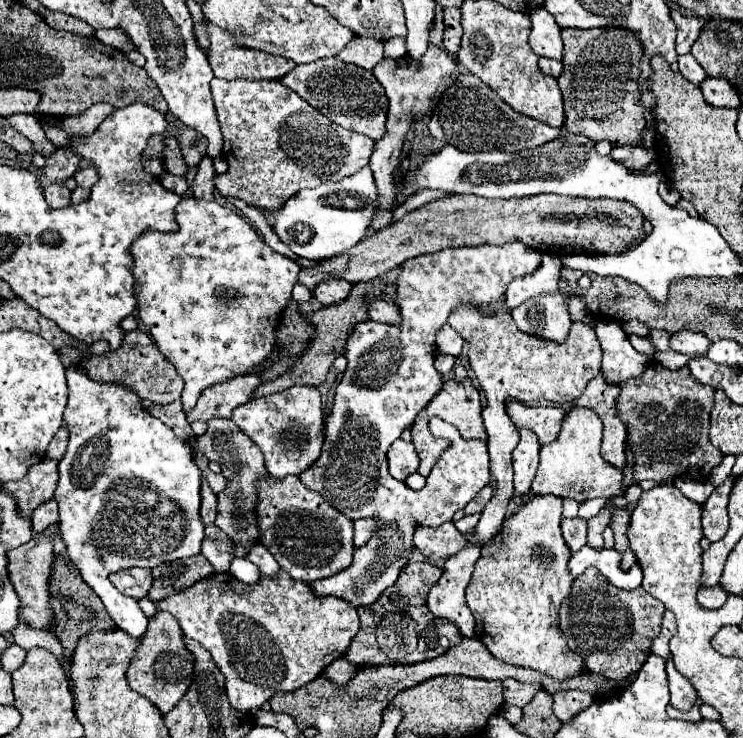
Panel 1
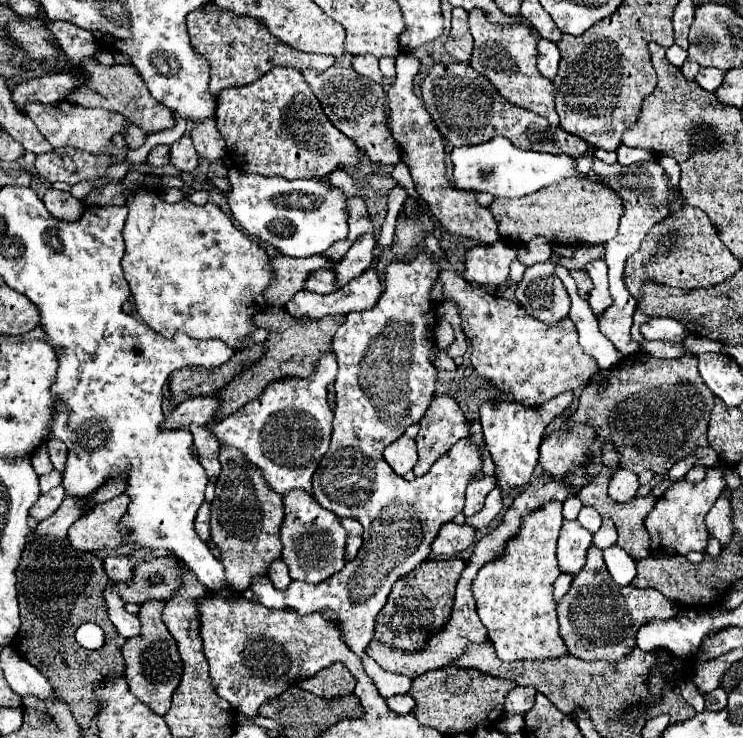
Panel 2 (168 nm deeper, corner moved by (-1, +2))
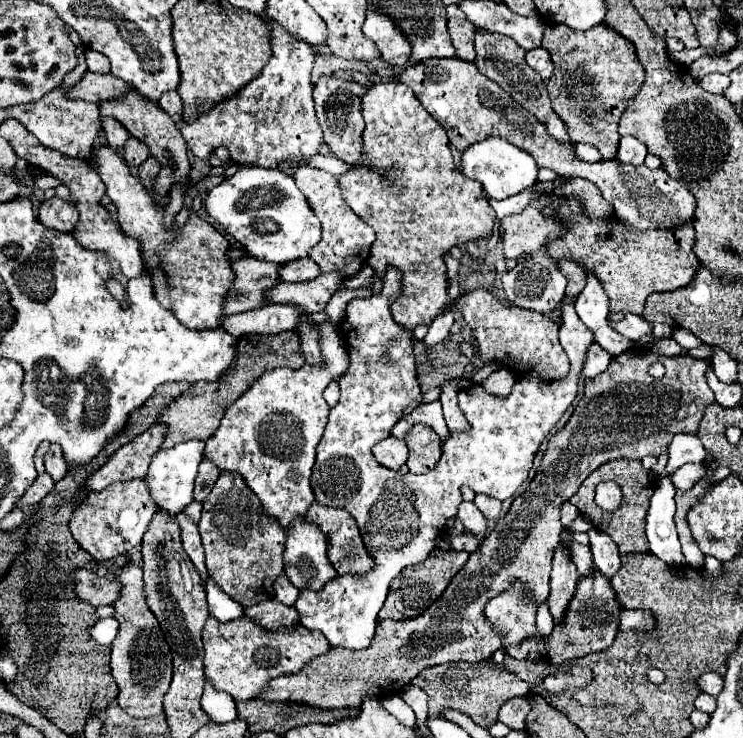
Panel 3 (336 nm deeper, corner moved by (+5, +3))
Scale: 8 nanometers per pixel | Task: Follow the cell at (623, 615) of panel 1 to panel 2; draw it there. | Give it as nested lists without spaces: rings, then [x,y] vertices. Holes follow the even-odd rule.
[[[590,546],[586,566],[574,578],[568,594],[558,604],[560,636],[568,648],[568,654],[582,660],[616,662],[636,646],[636,632],[640,626],[654,618],[668,620],[676,614],[676,604],[672,604],[664,594],[652,588],[640,590],[616,584],[606,570],[602,550],[596,546]]]

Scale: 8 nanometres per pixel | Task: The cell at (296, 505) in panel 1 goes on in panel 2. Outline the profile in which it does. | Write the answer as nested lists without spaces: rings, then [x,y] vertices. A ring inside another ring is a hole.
[[[290,492],[284,496],[286,518],[282,524],[282,560],[290,568],[292,580],[302,580],[308,584],[320,584],[332,574],[340,572],[346,564],[344,548],[346,548],[346,532],[338,524],[334,512],[324,510],[312,494],[308,492]]]

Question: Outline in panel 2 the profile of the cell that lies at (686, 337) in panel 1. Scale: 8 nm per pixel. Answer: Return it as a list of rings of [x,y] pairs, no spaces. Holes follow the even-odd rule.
[[[648,318],[640,326],[640,334],[646,340],[668,340],[668,342],[682,342],[688,336],[688,330],[684,330],[684,324],[672,320],[672,318]]]

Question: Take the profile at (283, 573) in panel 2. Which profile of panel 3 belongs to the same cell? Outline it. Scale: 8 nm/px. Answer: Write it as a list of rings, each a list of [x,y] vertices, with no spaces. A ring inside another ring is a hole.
[[[280,575],[276,581],[274,581],[274,595],[280,603],[284,605],[294,605],[296,603],[296,597],[298,597],[298,589],[288,581],[286,575]]]

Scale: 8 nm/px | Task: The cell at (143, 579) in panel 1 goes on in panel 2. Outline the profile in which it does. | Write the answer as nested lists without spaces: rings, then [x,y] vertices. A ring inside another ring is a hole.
[[[126,556],[104,558],[104,568],[110,580],[128,580],[128,576],[132,576],[132,562]]]

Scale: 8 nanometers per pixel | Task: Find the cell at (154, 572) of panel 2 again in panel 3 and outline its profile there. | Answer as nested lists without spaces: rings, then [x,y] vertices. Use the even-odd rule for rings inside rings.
[[[82,569],[74,573],[74,579],[78,597],[94,607],[112,605],[114,599],[118,599],[118,591],[122,591],[122,583],[118,583],[118,575],[112,571],[100,577],[92,569]]]

